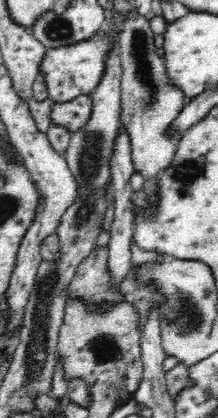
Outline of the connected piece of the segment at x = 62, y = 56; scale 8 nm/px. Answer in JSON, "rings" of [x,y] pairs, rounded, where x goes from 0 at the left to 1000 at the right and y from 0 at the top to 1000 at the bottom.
{"rings":[[[445,81],[381,100],[303,115],[216,117],[197,148],[179,153],[179,179],[216,211],[220,232],[243,242],[298,244],[381,222],[422,222],[427,211],[454,206],[454,187],[482,172],[482,139],[500,129],[500,115],[532,91],[491,86],[463,98]]]}

